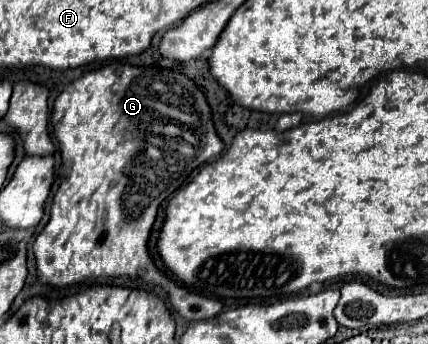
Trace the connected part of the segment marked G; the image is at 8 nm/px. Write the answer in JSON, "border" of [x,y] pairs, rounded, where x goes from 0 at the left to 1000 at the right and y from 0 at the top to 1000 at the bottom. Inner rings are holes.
{"border":[[[257,177],[234,201],[206,206],[196,212],[187,230],[173,230],[126,294],[126,323],[121,323],[121,363],[126,363],[126,392],[136,404],[140,439],[145,439],[145,480],[140,480],[140,509],[145,509],[145,532],[140,549],[126,573],[121,590],[121,613],[117,613],[117,642],[103,660],[103,672],[84,689],[79,701],[79,741],[84,741],[84,788],[98,823],[126,828],[126,834],[154,834],[168,823],[192,823],[192,817],[224,817],[229,805],[327,805],[341,823],[364,823],[379,840],[388,840],[397,852],[397,875],[407,887],[407,898],[435,922],[435,927],[458,927],[458,933],[477,933],[477,927],[495,927],[500,916],[509,916],[519,904],[519,875],[509,869],[491,869],[491,863],[472,863],[463,852],[444,852],[430,834],[421,834],[407,811],[397,811],[388,794],[379,794],[364,770],[360,753],[346,730],[346,695],[369,625],[369,608],[379,596],[379,584],[388,573],[397,573],[411,549],[425,544],[425,532],[453,503],[453,491],[463,491],[467,480],[486,474],[491,462],[509,456],[523,433],[523,416],[514,410],[505,375],[500,375],[500,352],[495,352],[495,317],[481,294],[481,276],[453,247],[449,230],[439,230],[430,212],[407,206],[407,201],[383,201],[383,195],[322,195],[322,189],[304,189],[304,183],[285,183],[285,177]]]}

